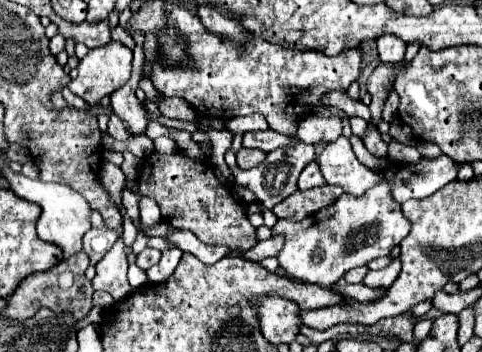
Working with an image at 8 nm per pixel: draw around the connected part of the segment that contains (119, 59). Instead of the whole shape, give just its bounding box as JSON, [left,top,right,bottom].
[69,40,131,104]

